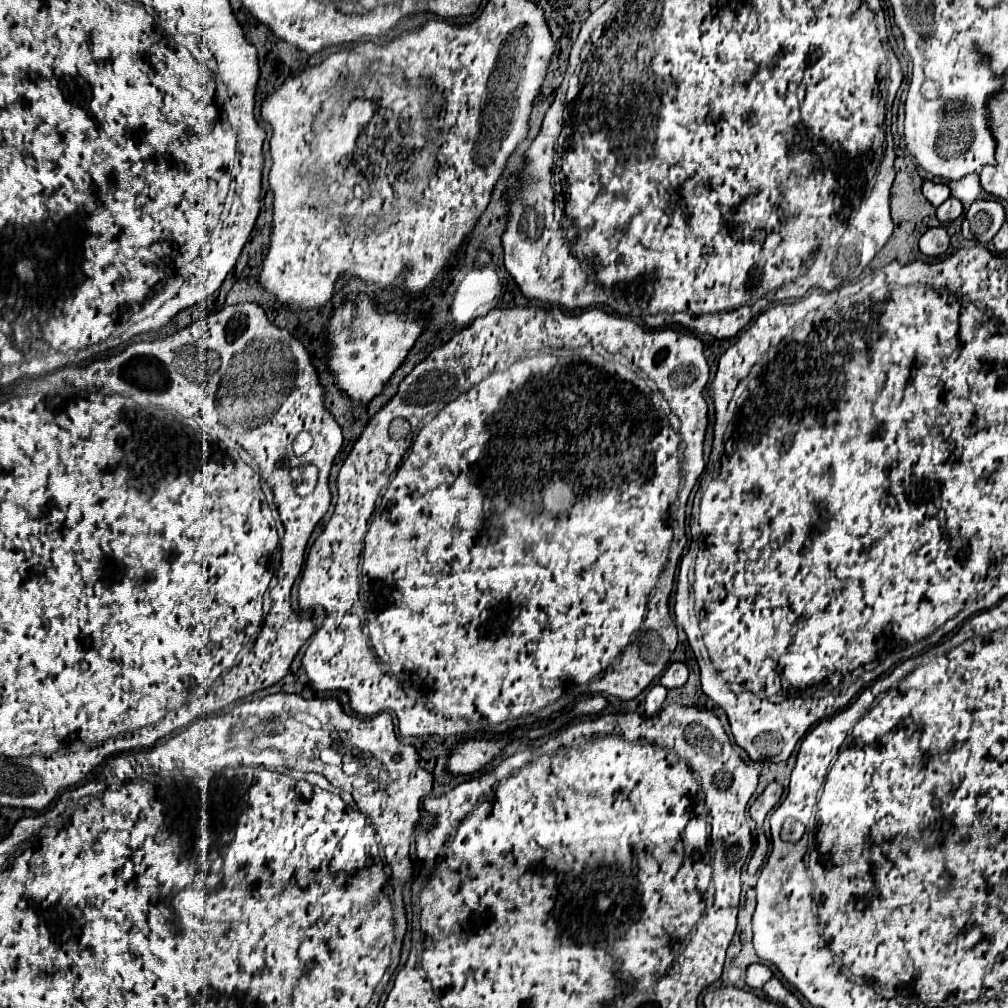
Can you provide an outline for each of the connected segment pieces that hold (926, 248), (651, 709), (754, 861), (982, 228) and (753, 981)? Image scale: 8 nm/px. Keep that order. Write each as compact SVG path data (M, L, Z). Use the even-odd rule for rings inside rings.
M937 226L937 228L929 228L921 240L919 240L919 250L925 254L925 256L941 256L947 252L951 244L951 238L949 238L949 232L947 228L943 226Z
M655 684L655 686L649 690L647 698L645 698L645 714L647 714L647 716L657 714L657 712L661 710L665 698L667 698L667 688L661 686L661 684Z
M759 834L757 840L755 840L755 852L751 856L751 862L749 862L749 874L755 874L763 862L763 858L766 858L769 851L769 840L764 834Z
M975 200L965 212L963 236L989 242L1005 222L1005 208L997 200Z
M751 964L747 968L747 986L749 988L763 988L771 976L773 976L773 972L767 964Z

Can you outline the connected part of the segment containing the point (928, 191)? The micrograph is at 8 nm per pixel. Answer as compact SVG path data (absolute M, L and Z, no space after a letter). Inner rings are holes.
M927 180L927 182L923 182L923 196L937 208L937 206L941 206L951 196L951 190L943 182Z

